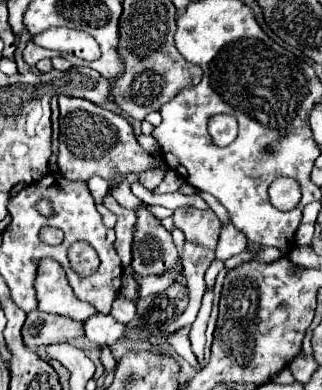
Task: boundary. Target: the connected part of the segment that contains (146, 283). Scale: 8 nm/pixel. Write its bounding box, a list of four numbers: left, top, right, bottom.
[137,271,173,299]

